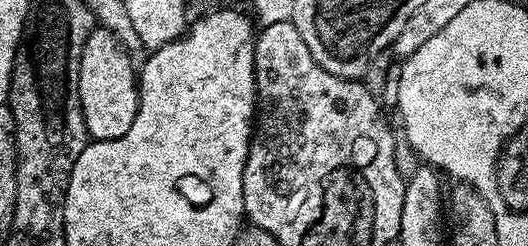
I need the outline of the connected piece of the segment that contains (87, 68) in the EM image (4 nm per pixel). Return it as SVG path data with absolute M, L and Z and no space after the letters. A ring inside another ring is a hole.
M95 27L94 31L88 34L88 42L84 42L84 54L80 58L80 106L84 114L86 130L91 141L95 140L115 140L124 134L128 134L128 126L138 113L138 90L139 81L136 79L136 64L132 61L131 53L126 51L116 34L112 34L107 28Z

